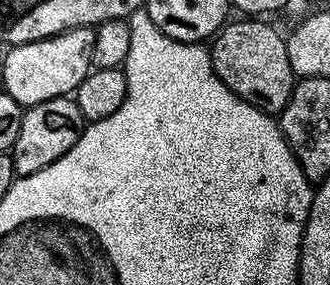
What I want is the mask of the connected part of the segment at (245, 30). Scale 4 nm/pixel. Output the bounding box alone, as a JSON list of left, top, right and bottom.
[208,16,295,115]

